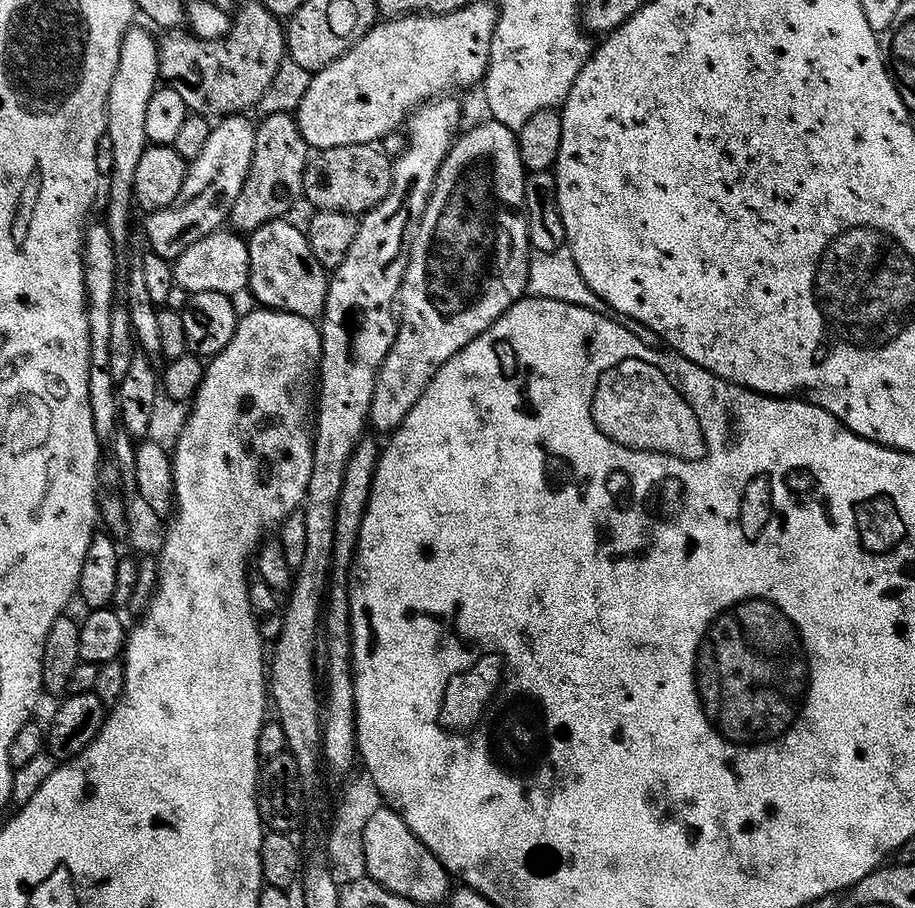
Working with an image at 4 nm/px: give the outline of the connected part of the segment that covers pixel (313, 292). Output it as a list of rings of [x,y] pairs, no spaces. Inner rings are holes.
[[[273,222],[251,233],[252,245],[247,245],[246,260],[252,263],[252,292],[257,305],[268,310],[289,312],[313,322],[321,319],[328,302],[329,277],[312,251],[312,241],[288,222]]]

